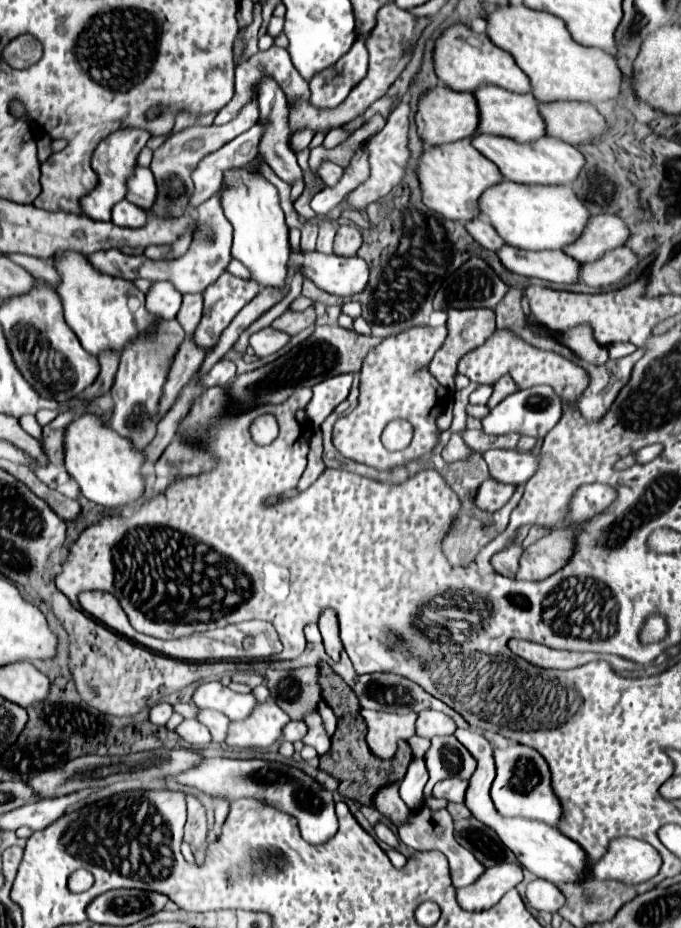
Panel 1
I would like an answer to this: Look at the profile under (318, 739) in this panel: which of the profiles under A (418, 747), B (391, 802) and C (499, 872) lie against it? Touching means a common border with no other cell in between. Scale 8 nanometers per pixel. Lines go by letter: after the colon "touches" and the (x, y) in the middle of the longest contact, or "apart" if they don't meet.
A: apart
B: apart
C: apart

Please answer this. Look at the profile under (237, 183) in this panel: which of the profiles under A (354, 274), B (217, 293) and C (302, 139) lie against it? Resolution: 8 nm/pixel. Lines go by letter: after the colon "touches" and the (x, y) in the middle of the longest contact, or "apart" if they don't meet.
A: touches (288, 261)
B: touches (256, 282)
C: apart

